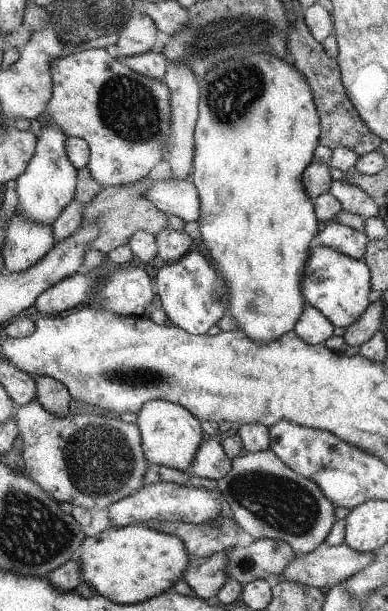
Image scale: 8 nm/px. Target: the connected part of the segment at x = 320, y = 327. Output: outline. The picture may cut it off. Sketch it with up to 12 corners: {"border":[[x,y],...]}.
{"border":[[307,305],[295,331],[319,345],[332,336],[327,315]]}

